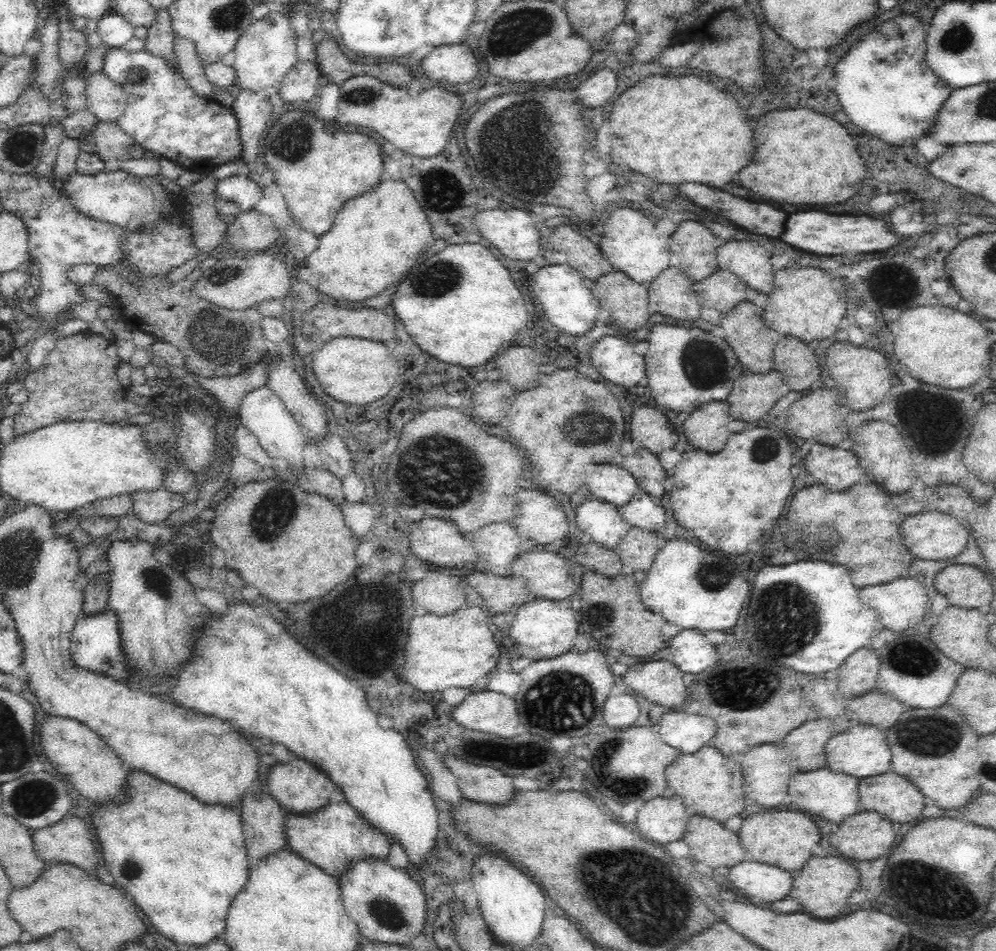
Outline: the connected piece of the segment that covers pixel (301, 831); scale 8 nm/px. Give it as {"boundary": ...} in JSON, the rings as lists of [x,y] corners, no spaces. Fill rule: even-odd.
{"boundary":[[[348,801],[329,803],[310,814],[285,814],[284,832],[289,848],[306,862],[322,868],[335,879],[360,858],[388,860],[390,838],[368,824]]]}

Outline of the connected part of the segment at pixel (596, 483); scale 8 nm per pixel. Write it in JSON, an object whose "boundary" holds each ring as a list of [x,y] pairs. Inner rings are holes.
{"boundary":[[[613,463],[592,464],[588,466],[586,474],[590,495],[618,508],[628,504],[639,490],[636,478]]]}

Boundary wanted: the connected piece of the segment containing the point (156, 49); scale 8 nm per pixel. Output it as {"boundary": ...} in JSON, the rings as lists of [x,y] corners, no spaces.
{"boundary":[[[168,8],[158,9],[156,20],[148,26],[148,38],[145,50],[155,56],[167,60],[168,64],[179,64],[174,51],[174,35],[172,35],[172,19]]]}

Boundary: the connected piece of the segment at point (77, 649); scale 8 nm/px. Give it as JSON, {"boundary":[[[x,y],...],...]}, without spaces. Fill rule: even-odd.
{"boundary":[[[111,608],[98,614],[90,614],[78,619],[70,635],[69,651],[76,665],[126,682],[129,677],[129,666],[126,664],[123,648],[121,648],[119,620]]]}

